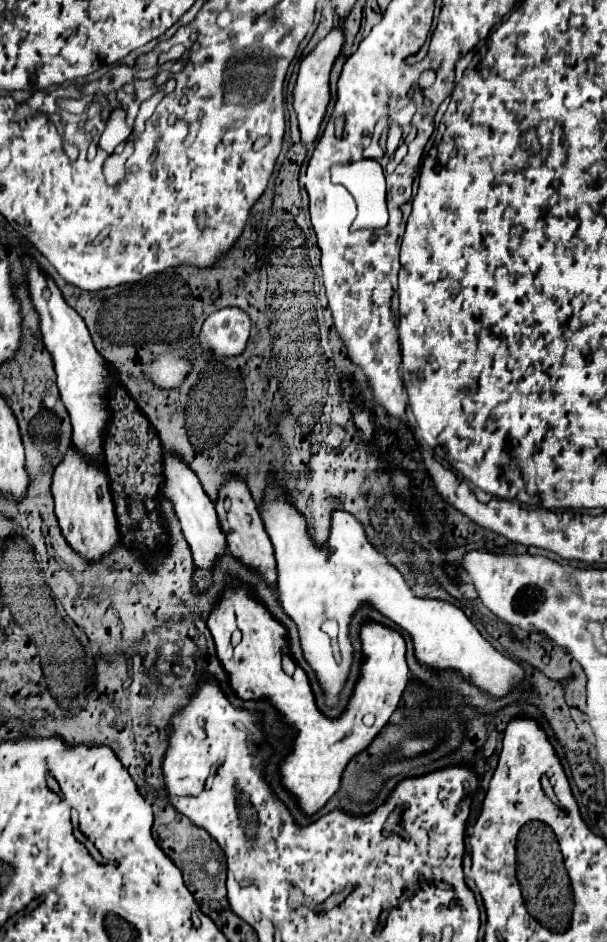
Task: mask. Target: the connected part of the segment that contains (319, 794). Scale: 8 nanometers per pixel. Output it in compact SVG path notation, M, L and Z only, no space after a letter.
M230 578L220 598L214 602L206 624L216 642L218 658L224 670L230 674L234 692L244 700L270 698L274 708L282 712L284 720L298 730L292 754L282 762L280 774L282 784L298 798L302 810L306 814L314 814L338 790L348 762L370 746L396 710L408 682L404 636L398 630L374 620L366 620L360 626L364 654L361 678L356 682L344 712L336 718L328 718L316 706L305 671L297 667L293 675L288 675L282 670L282 654L288 652L284 624L270 614L248 584L240 582L238 578Z

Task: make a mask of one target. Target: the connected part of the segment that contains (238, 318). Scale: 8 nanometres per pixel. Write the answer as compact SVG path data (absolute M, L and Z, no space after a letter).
M222 308L210 314L196 340L196 352L208 348L218 356L236 356L244 350L250 336L250 316L242 308Z

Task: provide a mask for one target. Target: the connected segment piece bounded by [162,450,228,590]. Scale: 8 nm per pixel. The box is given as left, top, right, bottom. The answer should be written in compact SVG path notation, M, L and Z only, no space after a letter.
M164 450L162 460L164 460L162 462L162 476L164 476L162 494L172 502L172 508L174 508L174 514L176 514L178 522L180 522L182 534L184 534L186 542L192 548L194 564L196 564L194 588L196 590L206 590L208 584L210 584L208 570L214 564L214 560L220 554L224 554L226 544L228 544L226 542L226 536L220 530L220 524L218 524L218 518L216 518L216 510L214 510L212 500L206 496L206 492L202 490L202 484L200 484L198 476L194 474L194 470L190 470L190 466L184 462L184 458L178 452L174 452L174 450Z

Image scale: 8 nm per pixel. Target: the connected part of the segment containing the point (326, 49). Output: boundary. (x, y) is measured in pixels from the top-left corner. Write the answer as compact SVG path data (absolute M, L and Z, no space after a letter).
M334 26L334 30L300 62L300 70L298 70L298 78L296 78L296 84L294 84L294 92L292 92L292 98L294 98L294 110L298 114L298 124L300 124L300 134L302 134L302 144L308 148L314 144L316 136L318 136L318 130L320 130L320 124L322 124L322 118L326 114L326 106L328 106L328 100L330 100L330 88L328 88L328 78L330 78L330 70L332 70L332 64L342 48L342 42L344 42L344 36L342 36L342 28L340 26Z

